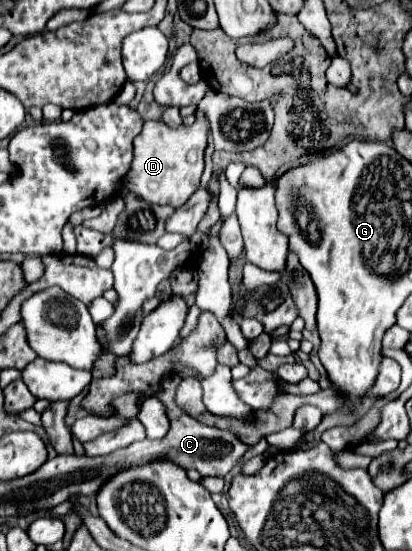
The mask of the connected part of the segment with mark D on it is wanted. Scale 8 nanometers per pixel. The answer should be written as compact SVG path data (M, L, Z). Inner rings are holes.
M201 112L195 114L197 120L193 126L179 126L169 128L165 122L147 120L143 124L141 134L135 138L135 154L133 154L133 166L129 168L127 180L123 178L123 186L127 184L127 190L141 196L143 200L151 204L161 206L173 206L181 208L187 198L199 188L199 180L203 174L203 152L207 148L207 130L209 124ZM175 174L187 174L187 176L175 176Z

